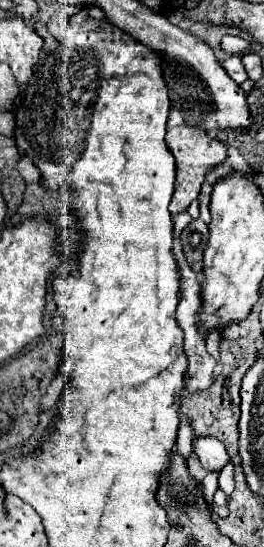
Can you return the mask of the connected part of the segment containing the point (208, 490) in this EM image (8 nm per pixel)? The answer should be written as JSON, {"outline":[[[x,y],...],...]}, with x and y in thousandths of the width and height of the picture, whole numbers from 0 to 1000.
{"outline":[[[784,865],[784,872],[769,876],[769,909],[777,909],[784,923],[807,923],[807,905],[822,894],[830,894],[830,887],[822,887],[814,865]]]}

